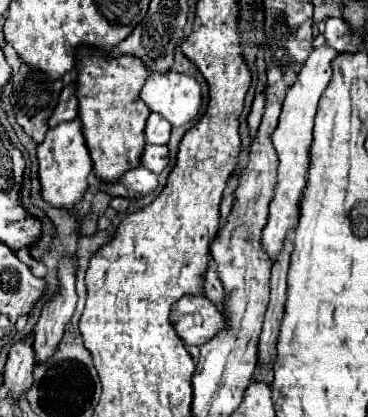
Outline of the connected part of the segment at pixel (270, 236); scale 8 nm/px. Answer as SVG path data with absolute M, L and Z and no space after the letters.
M329 44L313 48L313 52L307 56L305 64L301 66L301 72L293 86L289 88L283 112L279 116L279 126L273 132L273 146L279 156L279 168L277 168L277 184L273 190L273 200L269 204L269 220L263 228L263 248L269 252L271 260L277 258L277 254L283 248L285 236L291 232L291 228L299 222L299 196L303 188L307 186L307 170L309 170L309 146L313 142L313 118L317 114L319 98L325 92L331 74L333 74L333 60L337 58L337 50Z

